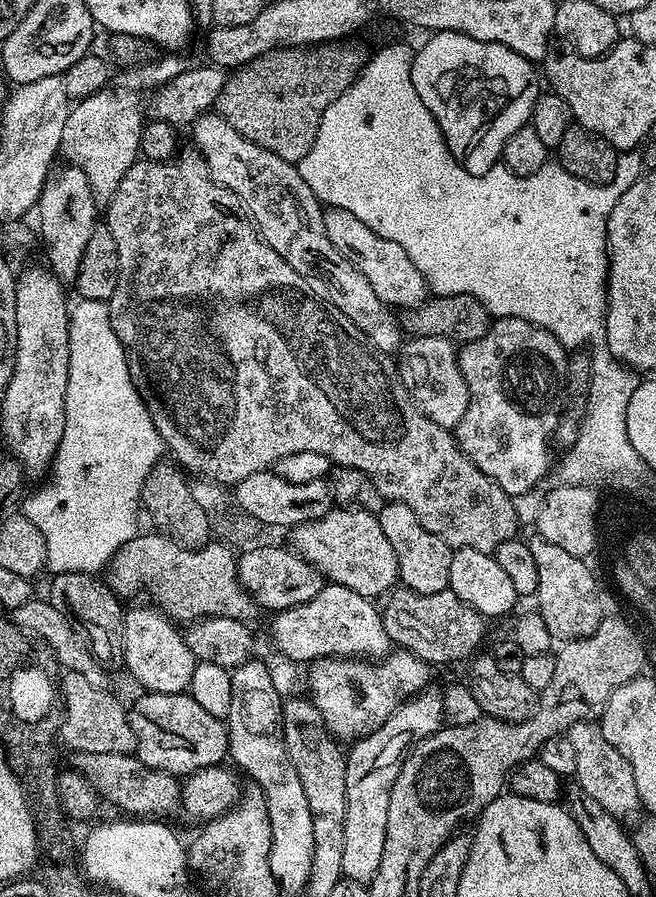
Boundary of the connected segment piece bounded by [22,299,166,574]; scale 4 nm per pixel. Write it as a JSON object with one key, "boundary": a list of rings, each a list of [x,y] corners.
{"boundary":[[[77,299],[71,305],[68,313],[68,333],[70,334],[70,366],[68,367],[68,381],[66,382],[66,426],[62,430],[62,442],[58,446],[56,457],[52,459],[50,475],[47,477],[47,480],[49,479],[48,484],[42,485],[33,496],[25,495],[23,497],[22,514],[27,520],[34,522],[34,526],[38,526],[38,530],[42,530],[42,538],[46,540],[46,558],[48,559],[46,568],[49,573],[90,572],[96,574],[107,569],[116,551],[122,546],[126,546],[126,542],[130,542],[138,535],[139,528],[136,527],[140,524],[140,516],[142,520],[140,491],[144,485],[146,474],[152,469],[153,463],[163,457],[160,455],[165,455],[166,449],[162,434],[158,434],[158,430],[150,418],[145,397],[132,382],[132,375],[128,369],[128,353],[118,342],[118,336],[114,334],[112,323],[108,317],[107,303],[102,300]]]}

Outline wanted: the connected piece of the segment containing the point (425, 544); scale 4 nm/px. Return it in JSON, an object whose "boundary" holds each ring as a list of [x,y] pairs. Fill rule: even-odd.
{"boundary":[[[388,502],[378,515],[382,534],[386,534],[390,547],[394,549],[394,558],[398,558],[399,583],[418,594],[438,594],[445,591],[450,582],[450,558],[453,548],[442,542],[438,534],[430,534],[430,530],[426,530],[426,526],[418,522],[418,514],[414,514],[410,506]]]}

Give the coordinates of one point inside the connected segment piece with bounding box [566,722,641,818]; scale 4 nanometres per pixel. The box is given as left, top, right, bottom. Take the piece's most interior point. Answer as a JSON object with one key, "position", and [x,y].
{"position":[601,772]}

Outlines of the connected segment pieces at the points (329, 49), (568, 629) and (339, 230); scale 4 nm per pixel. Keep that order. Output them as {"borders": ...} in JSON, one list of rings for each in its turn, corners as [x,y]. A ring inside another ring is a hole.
{"borders":[[[[329,42],[319,46],[301,46],[299,48],[277,48],[274,52],[267,52],[265,56],[257,56],[251,64],[239,69],[235,74],[229,75],[224,81],[224,89],[222,94],[216,99],[215,107],[218,109],[219,115],[224,120],[234,126],[234,130],[238,130],[238,134],[242,134],[242,138],[246,138],[250,142],[254,142],[258,146],[262,146],[266,150],[270,150],[274,154],[278,154],[278,158],[286,158],[286,162],[299,165],[302,158],[306,158],[306,154],[310,154],[310,150],[314,146],[314,138],[318,134],[318,126],[320,125],[320,115],[330,106],[330,102],[334,102],[341,96],[346,89],[356,81],[360,75],[362,67],[362,56],[360,60],[360,52],[356,48],[336,48],[335,43]]],[[[539,534],[530,540],[530,554],[534,554],[534,562],[538,564],[538,590],[534,597],[535,607],[546,622],[546,630],[550,630],[553,641],[567,642],[586,638],[598,630],[598,626],[606,619],[606,611],[600,605],[600,588],[596,585],[596,576],[587,568],[585,561],[574,554],[566,554],[562,546],[554,546],[554,542],[546,542]]],[[[328,208],[324,214],[324,225],[330,242],[334,242],[334,250],[345,256],[354,266],[354,270],[358,270],[358,274],[362,274],[366,282],[370,282],[374,294],[378,294],[380,301],[388,305],[389,309],[417,308],[429,299],[428,283],[424,281],[418,266],[410,262],[410,254],[406,254],[406,250],[402,250],[398,242],[390,242],[374,234],[374,230],[370,230],[364,222],[354,218],[354,214],[341,208]]]]}

